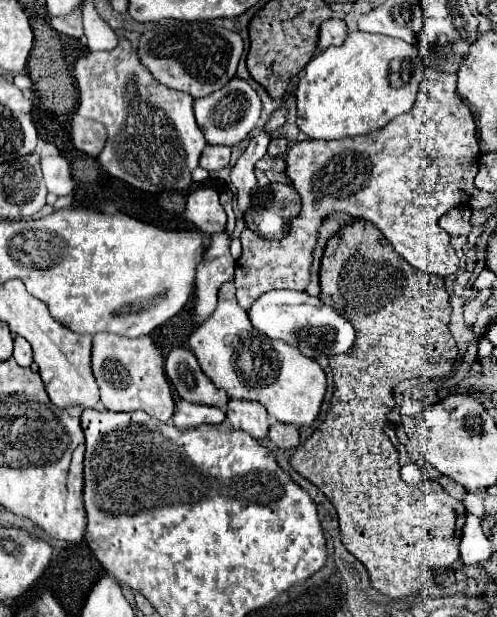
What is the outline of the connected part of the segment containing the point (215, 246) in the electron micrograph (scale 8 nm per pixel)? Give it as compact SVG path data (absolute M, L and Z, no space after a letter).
M227 231L213 233L211 243L205 249L203 261L197 267L197 289L195 289L195 325L215 311L217 305L217 291L225 281L233 279L235 259L229 253L231 237Z

